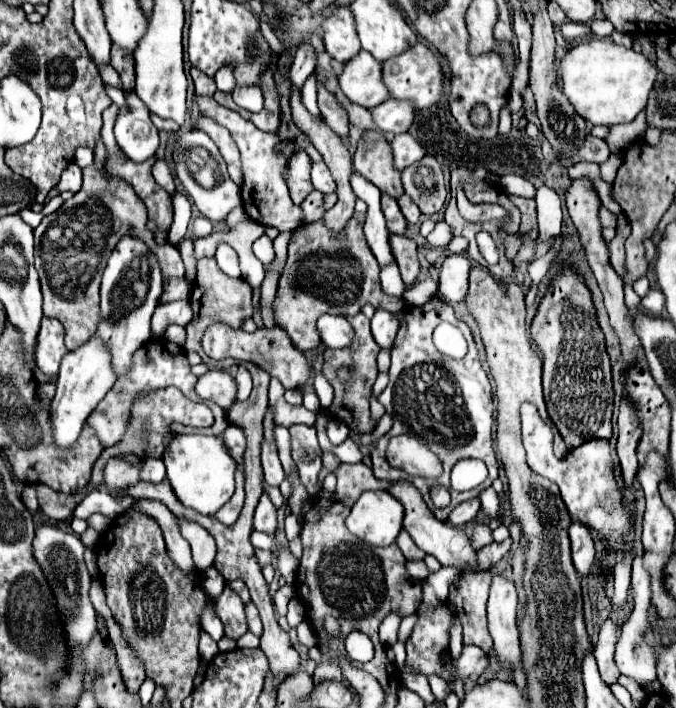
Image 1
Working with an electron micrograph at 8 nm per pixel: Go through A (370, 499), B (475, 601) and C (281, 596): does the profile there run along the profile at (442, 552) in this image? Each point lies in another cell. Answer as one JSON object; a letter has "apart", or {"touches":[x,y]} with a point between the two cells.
{"A":{"touches":[400,504]},"B":{"touches":[467,572]},"C":"apart"}

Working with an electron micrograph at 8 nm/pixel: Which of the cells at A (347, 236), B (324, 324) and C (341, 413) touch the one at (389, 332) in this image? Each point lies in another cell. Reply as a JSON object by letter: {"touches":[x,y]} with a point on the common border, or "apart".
{"A":{"touches":[386,310]},"B":"apart","C":{"touches":[372,335]}}

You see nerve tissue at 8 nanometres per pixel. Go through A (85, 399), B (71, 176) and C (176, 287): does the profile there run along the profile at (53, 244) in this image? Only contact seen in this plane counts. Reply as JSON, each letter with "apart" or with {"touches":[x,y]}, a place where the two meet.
{"A":{"touches":[82,343]},"B":{"touches":[82,181]},"C":{"touches":[173,276]}}

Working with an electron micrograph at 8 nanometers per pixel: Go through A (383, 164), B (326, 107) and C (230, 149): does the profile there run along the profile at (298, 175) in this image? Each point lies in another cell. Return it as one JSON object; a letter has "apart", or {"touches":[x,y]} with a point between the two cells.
{"A":"apart","B":"apart","C":"apart"}

